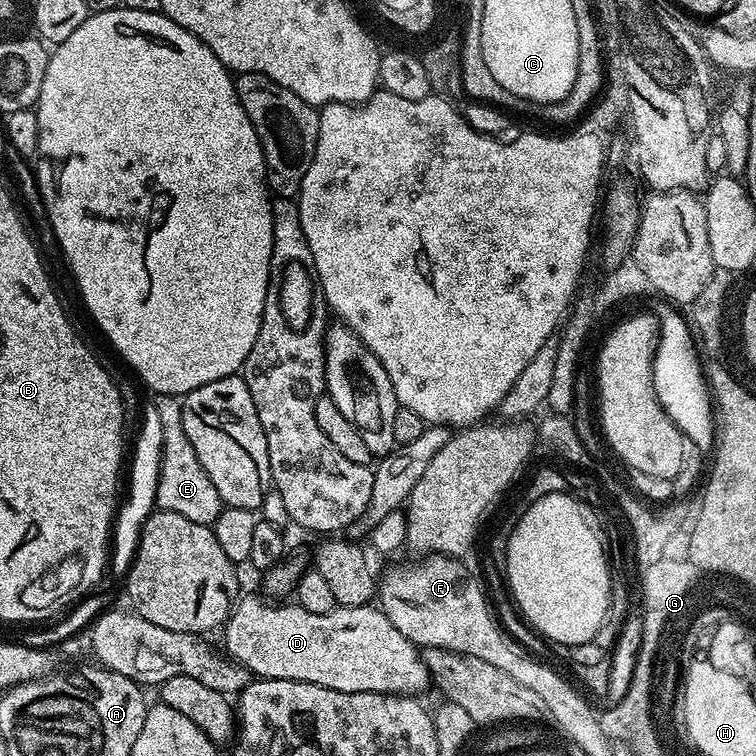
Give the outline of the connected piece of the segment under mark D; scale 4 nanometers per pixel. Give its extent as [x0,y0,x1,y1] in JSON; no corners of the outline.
[222,595,430,697]

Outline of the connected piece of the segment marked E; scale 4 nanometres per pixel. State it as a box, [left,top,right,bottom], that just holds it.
[154,395,222,526]

